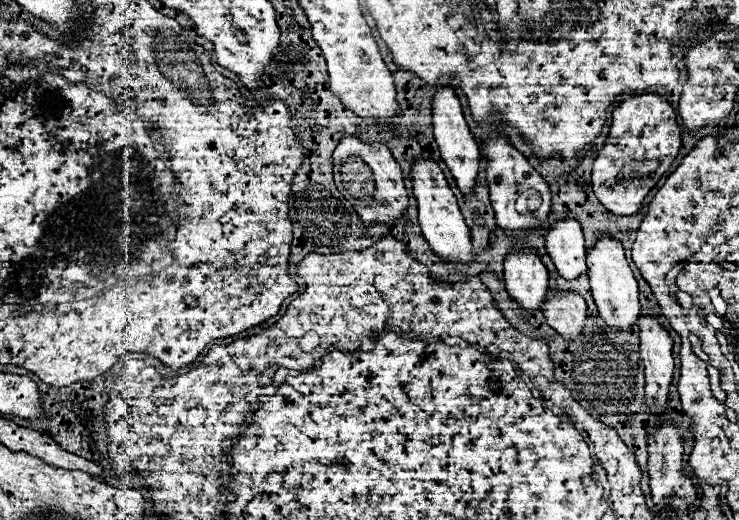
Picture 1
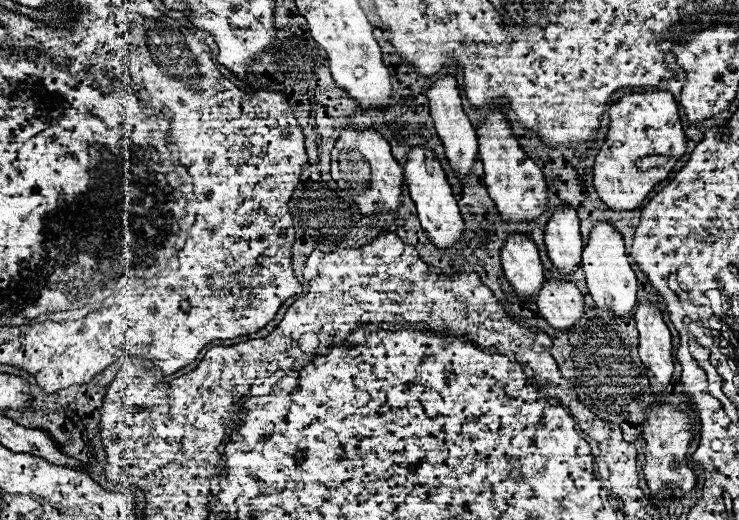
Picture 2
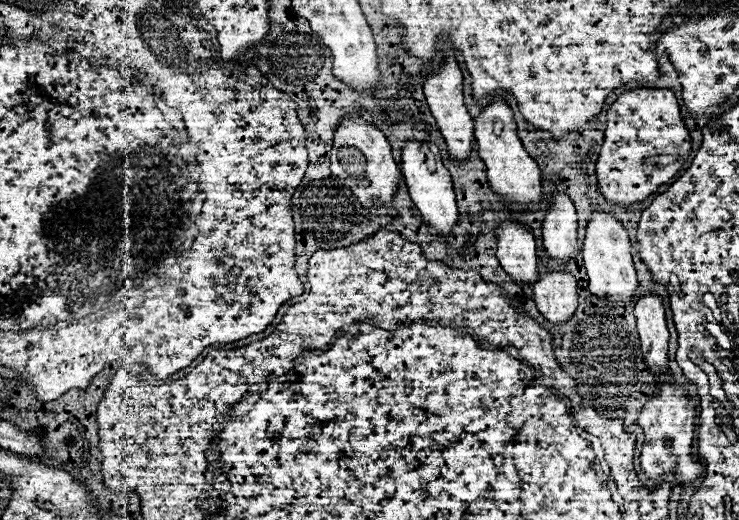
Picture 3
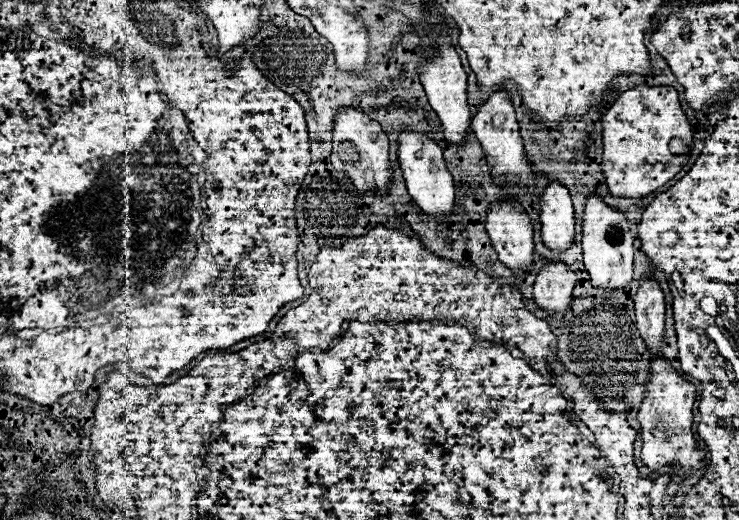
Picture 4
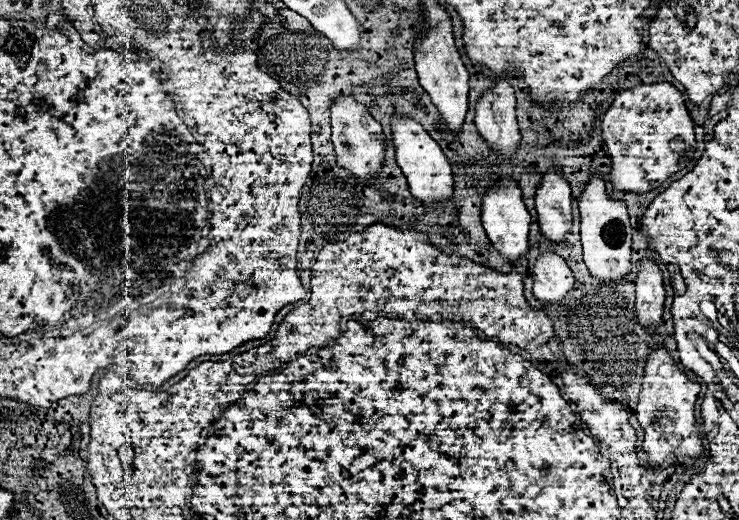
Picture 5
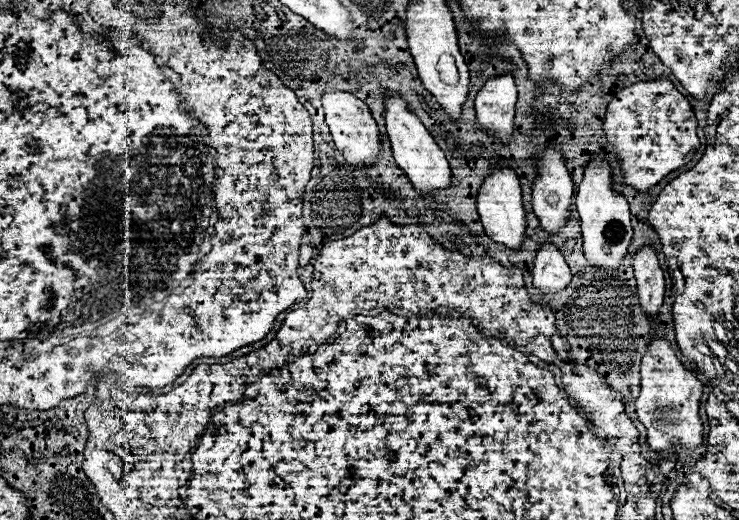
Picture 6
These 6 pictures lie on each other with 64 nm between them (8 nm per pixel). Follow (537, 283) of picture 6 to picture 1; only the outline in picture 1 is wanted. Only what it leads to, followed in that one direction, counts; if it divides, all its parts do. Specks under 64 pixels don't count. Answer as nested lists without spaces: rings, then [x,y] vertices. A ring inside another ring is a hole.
[[[550,290],[542,312],[548,324],[568,342],[578,338],[584,330],[586,302],[580,294],[554,294]]]

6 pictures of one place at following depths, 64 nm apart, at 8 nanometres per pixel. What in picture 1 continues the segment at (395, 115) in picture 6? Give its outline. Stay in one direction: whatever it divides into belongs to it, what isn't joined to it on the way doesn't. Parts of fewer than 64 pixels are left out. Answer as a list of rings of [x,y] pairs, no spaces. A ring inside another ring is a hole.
[[[416,160],[412,166],[412,190],[414,198],[418,200],[418,220],[424,238],[428,240],[430,248],[436,256],[444,258],[444,262],[454,262],[458,266],[470,266],[476,260],[476,254],[472,252],[472,240],[470,240],[470,228],[466,226],[462,212],[458,208],[458,202],[438,168],[434,160]]]

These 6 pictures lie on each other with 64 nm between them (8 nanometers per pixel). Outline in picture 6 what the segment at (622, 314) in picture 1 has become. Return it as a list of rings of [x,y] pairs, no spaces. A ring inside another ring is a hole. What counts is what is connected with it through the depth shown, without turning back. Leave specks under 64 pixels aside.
[[[594,154],[592,162],[586,166],[584,180],[580,182],[576,194],[576,208],[580,212],[584,256],[590,266],[600,268],[604,272],[618,270],[628,256],[628,246],[632,242],[632,226],[626,198],[612,190],[612,172],[608,162],[604,160],[604,154]]]

